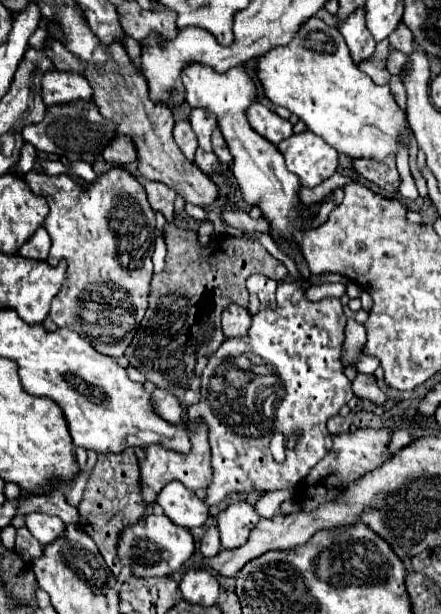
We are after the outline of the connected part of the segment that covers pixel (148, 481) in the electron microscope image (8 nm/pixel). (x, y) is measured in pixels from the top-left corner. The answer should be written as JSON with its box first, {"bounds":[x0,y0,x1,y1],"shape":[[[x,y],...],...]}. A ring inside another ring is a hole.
{"bounds":[135,422,213,502],"shape":[[[187,422],[187,428],[191,430],[189,454],[175,454],[173,450],[163,450],[161,446],[147,446],[147,450],[135,450],[141,468],[141,488],[145,502],[155,502],[161,488],[173,480],[179,480],[189,490],[207,488],[211,484],[213,470],[211,470],[211,444],[207,442],[207,428],[203,426],[203,422]]]}

